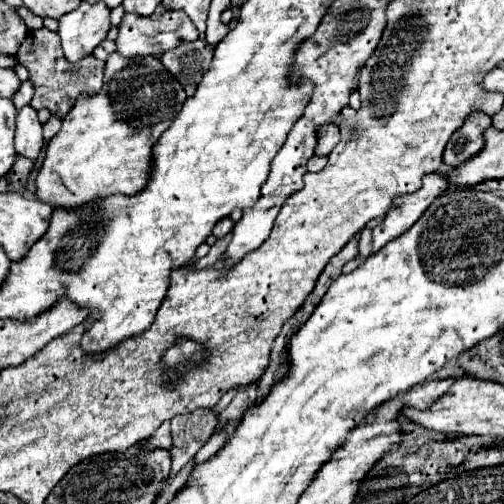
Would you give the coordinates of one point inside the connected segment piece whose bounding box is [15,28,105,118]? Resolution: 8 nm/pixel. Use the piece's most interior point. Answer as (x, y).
(58, 83)

